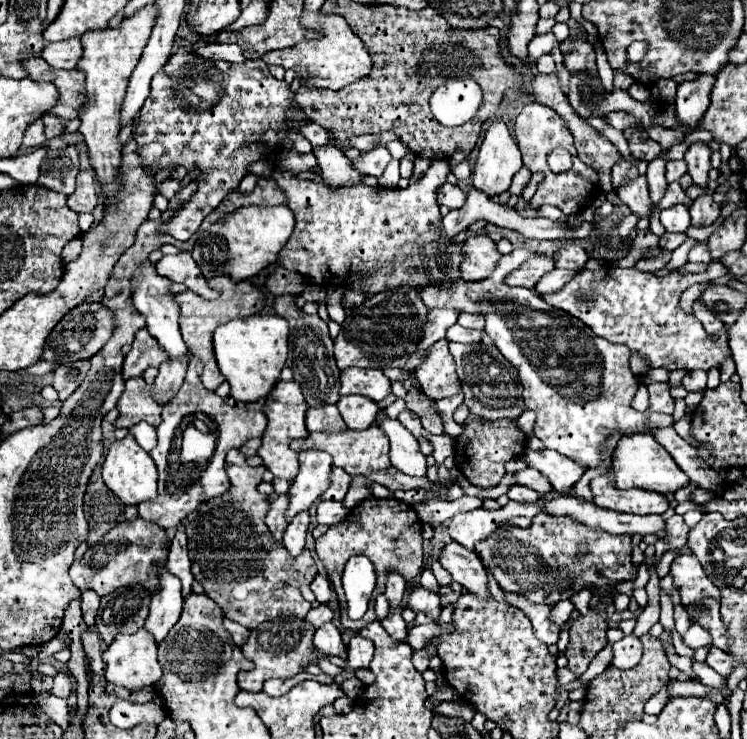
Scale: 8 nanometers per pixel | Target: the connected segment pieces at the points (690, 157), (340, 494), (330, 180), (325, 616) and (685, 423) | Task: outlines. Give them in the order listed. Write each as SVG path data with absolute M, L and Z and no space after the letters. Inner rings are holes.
M694 142L690 144L684 160L688 164L688 174L692 176L692 182L700 188L706 188L708 184L708 170L710 170L710 148L706 144Z
M332 468L330 486L320 498L322 500L338 500L338 502L342 502L348 488L350 488L350 484L352 484L352 476L348 472L342 472L342 468Z
M336 146L312 148L312 154L318 158L324 184L328 184L328 186L352 186L352 184L360 182L362 174L358 174L348 164L348 158Z
M320 604L320 606L316 606L316 608L312 608L312 610L308 612L306 622L308 622L308 624L312 624L312 626L316 626L316 628L320 628L322 624L330 622L332 618L334 618L332 608L330 608L330 606L326 606L326 604Z
M684 416L680 422L674 424L674 430L676 430L676 432L678 432L686 442L696 444L696 440L690 436L690 428L692 428L692 424L690 424L690 418L688 418L688 416Z

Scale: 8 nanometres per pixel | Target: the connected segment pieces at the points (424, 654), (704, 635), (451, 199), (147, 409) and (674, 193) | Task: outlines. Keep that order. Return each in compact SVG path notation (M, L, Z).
M434 640L432 646L426 646L426 648L418 650L418 652L414 652L414 656L412 656L414 668L416 668L418 672L424 672L424 670L428 668L428 660L430 660L432 654L436 654L436 640Z
M692 624L692 626L688 628L688 632L686 632L682 638L684 638L684 642L686 642L690 648L694 648L694 650L712 644L710 632L706 632L706 628L702 628L700 624Z
M444 184L438 192L438 202L448 206L448 208L462 208L462 204L466 202L466 194L454 184Z
M142 376L126 380L126 390L118 400L118 412L120 416L114 422L116 428L130 428L140 420L146 420L150 426L158 426L162 420L162 406L150 400L150 386Z
M672 182L672 184L668 184L664 198L658 202L660 210L666 210L666 208L670 208L670 206L674 206L674 204L692 206L692 200L686 196L686 192L680 188L680 184L678 184L678 182Z

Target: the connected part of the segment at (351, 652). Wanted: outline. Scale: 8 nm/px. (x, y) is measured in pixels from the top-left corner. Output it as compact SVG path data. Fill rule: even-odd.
M358 634L352 636L348 644L348 668L350 670L368 668L372 656L374 656L374 644L364 636L358 636Z

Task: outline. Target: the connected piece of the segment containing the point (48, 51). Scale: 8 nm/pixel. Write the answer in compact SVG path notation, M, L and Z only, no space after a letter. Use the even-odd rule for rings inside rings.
M70 38L70 40L62 40L62 42L50 42L44 52L42 58L54 66L54 68L76 68L78 60L82 58L82 44L80 38Z

